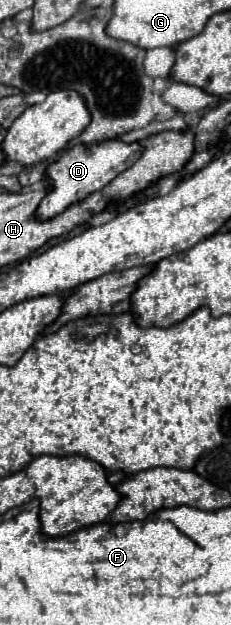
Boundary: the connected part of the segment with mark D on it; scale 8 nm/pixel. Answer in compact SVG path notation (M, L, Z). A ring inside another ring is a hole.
M111 139L107 143L99 143L99 145L91 145L91 147L69 147L61 159L57 163L51 163L47 169L47 177L51 179L53 191L45 195L43 203L39 205L37 215L41 219L49 219L53 215L63 213L69 205L85 199L87 195L103 189L105 185L109 185L121 171L125 171L127 167L133 165L133 161L141 155L141 147L139 143L123 143L119 139Z

